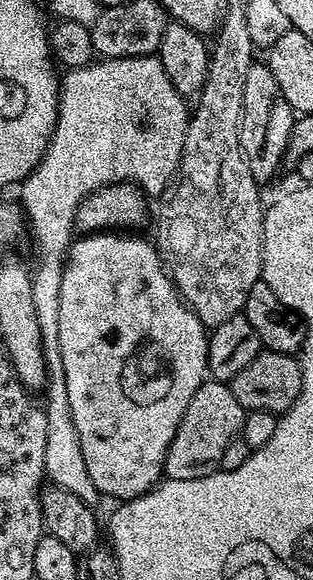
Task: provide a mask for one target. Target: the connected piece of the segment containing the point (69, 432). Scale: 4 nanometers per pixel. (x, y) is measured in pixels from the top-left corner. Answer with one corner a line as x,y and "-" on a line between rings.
143,56
140,58
102,58
87,64
87,66
76,66
67,69
60,78
60,89
58,92
58,119
54,125
54,131
50,137
48,148
44,152
42,159
36,164
36,168
27,178
22,179
20,189
22,189
22,198
20,205
24,215
25,225
28,227
28,234
34,237
34,262
32,261
32,295
33,303
36,308
37,323
40,324
40,340
43,342
44,360
47,366
47,380
44,387
46,402
44,409
46,419
48,420
48,440
44,444
44,464
46,465
46,478
53,485
64,488
68,492
75,494
91,504
99,501
100,495
96,484
92,484
92,476
88,476
88,464
84,464
84,452
80,452
80,440
76,432
76,424
72,424
72,412
68,408
68,384
64,380
64,356
60,356
60,280
62,279
62,268
66,260
66,252
70,248
70,243
76,234
75,218
77,209
80,208
81,202
92,193
104,189
108,185
116,185
118,182
133,183
146,196
157,196
165,193
167,187
173,183
175,175
178,173
180,156
184,148
184,136
186,135
186,123
188,121
188,106
186,110
187,99
168,80
168,72
164,72
164,64
157,56

